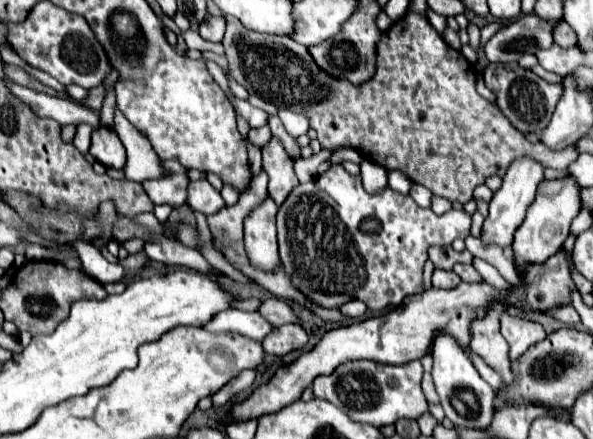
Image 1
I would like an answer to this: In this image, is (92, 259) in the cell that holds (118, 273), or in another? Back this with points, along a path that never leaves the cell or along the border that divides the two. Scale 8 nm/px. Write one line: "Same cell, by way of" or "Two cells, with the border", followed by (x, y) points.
Same cell, by way of (109, 275)

